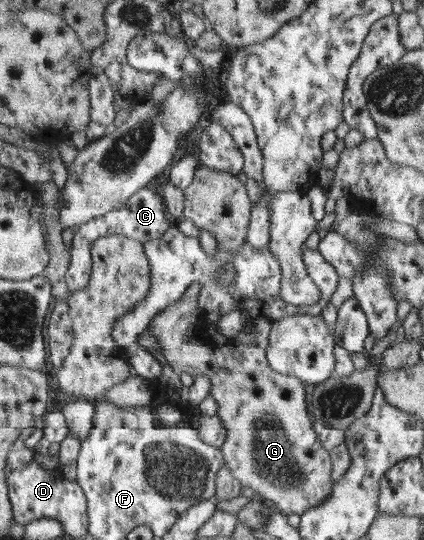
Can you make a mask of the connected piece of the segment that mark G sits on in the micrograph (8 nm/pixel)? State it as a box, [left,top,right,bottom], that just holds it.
[149,284,333,516]

